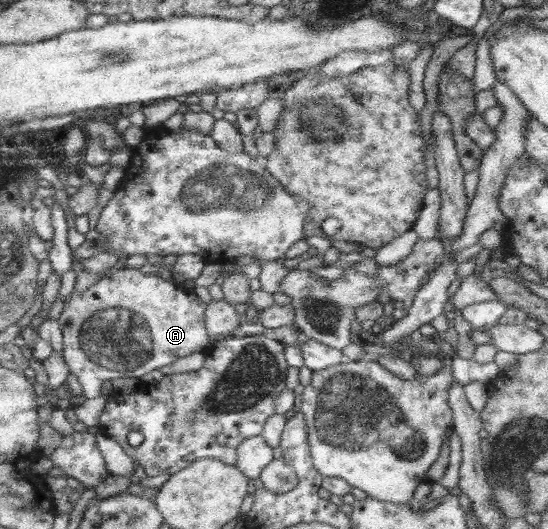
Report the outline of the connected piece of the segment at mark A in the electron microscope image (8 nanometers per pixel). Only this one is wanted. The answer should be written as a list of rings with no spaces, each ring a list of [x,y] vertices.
[[[125,266],[115,268],[111,274],[102,276],[98,282],[84,292],[74,290],[67,299],[58,319],[63,332],[64,358],[70,366],[71,374],[83,387],[83,395],[88,399],[102,396],[102,382],[128,377],[128,372],[110,370],[110,368],[104,368],[104,366],[92,362],[86,355],[86,351],[82,350],[81,343],[81,330],[84,322],[90,316],[94,316],[98,310],[118,308],[118,306],[140,312],[152,328],[154,352],[152,352],[152,358],[136,370],[136,376],[141,377],[142,374],[148,374],[152,370],[160,370],[162,366],[168,366],[168,364],[176,362],[178,358],[184,358],[192,352],[205,352],[212,344],[205,321],[208,306],[191,289],[186,289],[174,281],[168,282],[162,276],[154,275],[154,273],[146,273]]]

